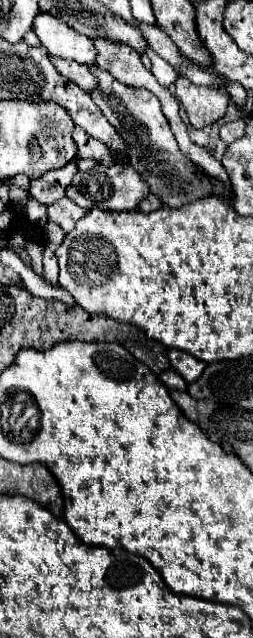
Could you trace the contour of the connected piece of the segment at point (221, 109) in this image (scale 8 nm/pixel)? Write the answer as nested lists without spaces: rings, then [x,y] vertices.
[[[177,78],[175,96],[185,106],[189,122],[195,128],[203,128],[207,124],[217,122],[219,118],[223,118],[229,106],[229,98],[223,90],[195,86],[187,78]]]

